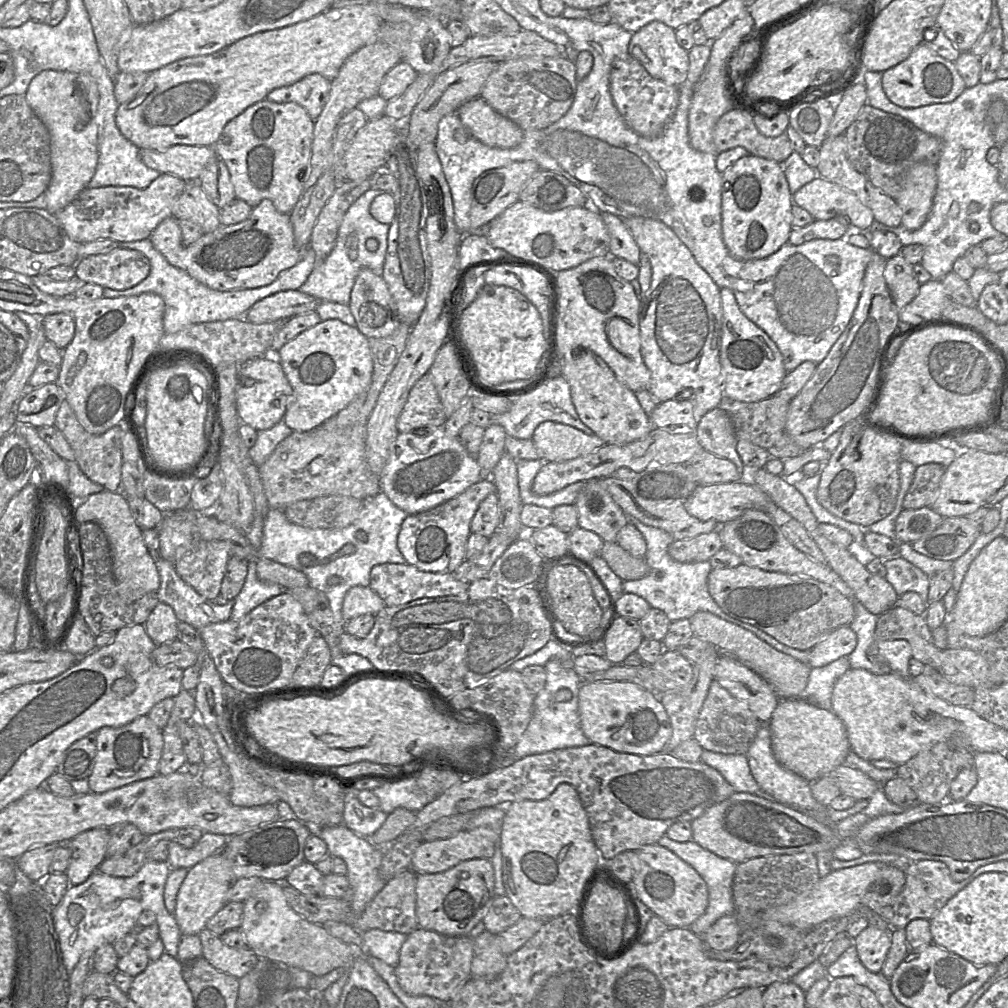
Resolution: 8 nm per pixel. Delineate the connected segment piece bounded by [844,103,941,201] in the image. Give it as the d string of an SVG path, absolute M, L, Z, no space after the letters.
M867 103L848 126L844 132L844 137L847 144L847 155L854 168L864 174L874 187L895 201L905 185L907 171L920 162L936 165L941 152L941 141L937 137L920 130L913 123L899 115L885 112Z

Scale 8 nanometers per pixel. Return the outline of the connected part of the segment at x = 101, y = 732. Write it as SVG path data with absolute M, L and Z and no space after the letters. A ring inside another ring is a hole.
M147 715L139 716L119 728L103 727L97 731L97 752L94 767L88 777L89 790L101 794L135 781L154 777L162 757L162 730Z

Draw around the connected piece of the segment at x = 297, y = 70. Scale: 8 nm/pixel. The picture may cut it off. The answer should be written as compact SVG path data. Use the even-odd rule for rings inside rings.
M363 3L363 4L356 4L356 5L351 5L351 6L347 6L347 7L341 7L341 8L335 8L335 7L330 7L329 9L327 9L326 11L299 23L287 26L287 27L283 27L283 28L279 28L279 29L275 29L275 30L270 30L270 31L265 31L265 32L261 32L261 33L257 33L251 36L247 36L245 38L242 38L240 40L238 40L236 43L233 43L227 47L225 47L224 49L221 49L213 54L210 55L202 55L202 56L195 56L195 57L188 57L188 58L184 58L184 59L180 59L177 61L174 61L162 68L159 68L153 72L149 73L149 76L146 79L146 82L144 83L144 85L142 86L142 88L131 98L129 98L127 101L119 104L118 108L117 108L117 112L116 112L116 116L115 116L115 121L116 121L116 125L118 127L118 129L120 130L120 132L122 133L122 135L128 139L131 143L133 143L134 145L136 145L139 149L150 149L150 150L157 150L157 151L164 151L167 150L168 148L170 148L171 146L174 145L178 145L178 144L184 144L184 145L193 145L193 146L213 146L216 141L219 139L224 127L226 126L226 124L231 121L232 119L234 119L235 117L237 117L238 115L240 115L242 112L244 112L248 107L250 107L251 105L262 101L264 99L266 99L267 95L274 89L279 88L279 87L283 87L283 86L288 86L291 85L299 80L301 80L302 78L304 78L305 76L312 74L312 73L319 73L321 75L323 75L324 77L326 77L327 79L329 79L330 81L333 80L337 74L339 73L340 68L342 67L342 65L344 64L344 62L346 61L346 59L351 56L353 53L355 53L357 50L359 50L360 48L374 43L377 40L381 40L384 41L388 44L390 44L391 46L397 48L402 56L402 61L405 61L407 63L409 63L417 72L418 74L435 74L438 75L439 73L441 73L441 66L444 62L444 60L446 59L446 57L448 56L451 48L452 48L452 40L451 40L451 36L449 34L449 32L447 31L447 24L443 23L442 21L440 21L437 18L434 17L426 17L426 18L416 18L416 20L408 20L407 22L404 23L398 23L398 24L386 24L383 22L383 20L380 17L379 14L379 6L381 5L398 5L398 4L387 4L387 3Z

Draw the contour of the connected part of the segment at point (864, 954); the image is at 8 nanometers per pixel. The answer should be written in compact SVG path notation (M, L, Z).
M868 926L853 940L853 946L861 964L871 973L878 974L891 946L890 932Z

